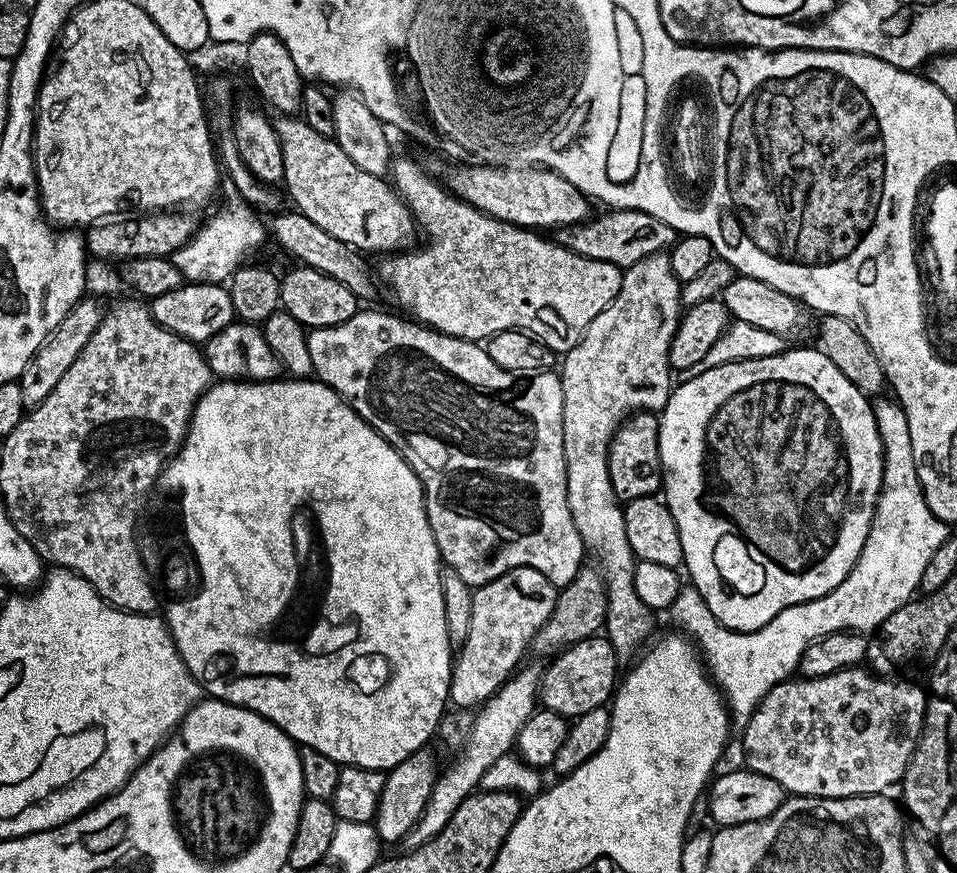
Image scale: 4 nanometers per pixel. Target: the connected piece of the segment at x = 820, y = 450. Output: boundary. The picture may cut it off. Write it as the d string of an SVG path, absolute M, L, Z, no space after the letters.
M789 347L787 350L779 352L777 356L763 356L757 360L739 360L722 366L704 368L695 374L689 375L684 378L689 378L689 380L684 380L681 384L679 381L673 387L671 398L666 402L666 406L658 416L660 422L658 446L660 447L660 470L662 473L662 499L667 504L670 514L674 514L674 522L678 526L678 538L682 538L683 567L688 568L688 576L692 579L689 580L691 587L696 588L698 594L702 594L706 606L710 606L710 614L714 614L716 621L726 625L727 628L731 628L733 632L753 632L758 630L762 626L766 626L766 622L773 620L782 610L786 610L795 604L805 604L811 600L817 600L826 594L830 594L830 590L837 588L846 578L846 574L850 574L854 562L858 562L858 554L862 554L862 546L870 534L870 526L876 513L876 503L880 497L882 470L884 469L884 447L878 434L876 413L869 397L860 392L858 386L854 386L854 382L850 382L850 378L846 378L846 374L842 374L842 370L838 370L838 366L834 366L834 362L830 362L830 358L826 358L826 354L820 351L819 347L791 348Z

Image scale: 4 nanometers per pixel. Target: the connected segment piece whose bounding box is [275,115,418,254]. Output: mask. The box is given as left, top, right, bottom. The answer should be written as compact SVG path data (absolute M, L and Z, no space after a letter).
M281 115L279 119L275 125L282 146L283 187L292 195L295 211L322 226L326 234L334 234L365 253L395 254L413 243L418 225L412 210L385 177L366 174L362 166L354 166L333 137L310 130L302 118Z

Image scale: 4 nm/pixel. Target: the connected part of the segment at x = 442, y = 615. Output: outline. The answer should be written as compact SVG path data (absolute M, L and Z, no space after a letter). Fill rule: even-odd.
M281 378L278 380L257 380L255 382L220 380L213 382L196 401L192 411L192 421L188 423L188 433L184 435L183 444L180 445L175 456L165 464L161 476L156 479L155 489L150 496L150 512L151 508L152 517L149 518L148 525L146 525L146 520L138 536L140 557L144 563L144 569L151 576L153 585L162 597L162 616L167 623L169 634L174 638L178 654L182 658L182 662L186 662L192 677L199 682L201 689L209 697L224 700L228 704L237 704L240 708L254 710L262 718L274 722L274 726L281 728L290 739L296 741L297 745L322 750L322 754L326 754L326 758L334 758L336 763L341 766L353 764L355 768L387 770L398 766L398 762L410 758L410 754L421 751L427 745L424 743L431 736L437 735L440 717L444 715L446 705L449 703L448 683L452 677L454 645L446 634L446 612L445 607L442 606L440 582L442 561L438 546L434 542L434 530L430 528L428 511L424 505L424 487L418 478L418 474L414 474L414 470L404 461L400 451L394 448L390 442L386 442L386 438L382 438L382 434L378 434L378 430L371 428L333 388L315 378ZM296 504L312 504L312 508L316 508L316 516L320 516L320 536L312 536L312 540L324 540L324 552L328 552L328 556L324 556L324 560L312 560L312 556L308 556L308 548L304 548L304 544L308 544L308 536L296 536L296 540L292 540L292 512L296 512ZM300 560L308 560L308 564L328 564L328 568L332 568L332 588L328 588L328 592L324 592L324 604L320 604L320 612L324 612L324 624L320 624L320 628L312 628L312 636L288 636L288 644L272 644L272 639L268 637L268 632L272 629L272 620L276 620L276 616L280 616L280 608L284 608L284 604L288 604L288 596L292 596L292 592L296 592L296 576L300 576L300 568L296 568L296 564L300 564Z

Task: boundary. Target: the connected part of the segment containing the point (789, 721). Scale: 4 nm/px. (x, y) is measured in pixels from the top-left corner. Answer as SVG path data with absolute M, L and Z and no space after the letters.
M857 666L854 668L843 668L838 670L834 674L826 674L825 676L813 676L811 678L789 678L781 682L781 684L775 684L765 696L758 702L758 706L752 711L751 716L749 716L746 726L742 729L742 736L744 736L744 760L746 763L747 771L757 772L762 774L766 778L770 778L778 786L782 786L785 793L794 796L821 796L822 798L850 798L851 796L879 796L881 794L887 793L888 787L899 785L900 781L904 778L904 771L906 766L910 762L910 758L914 754L914 746L918 746L918 738L922 734L922 726L924 725L924 715L926 714L926 702L928 701L928 694L923 683L915 684L912 680L892 680L896 678L889 678L884 674L877 674L867 667Z

